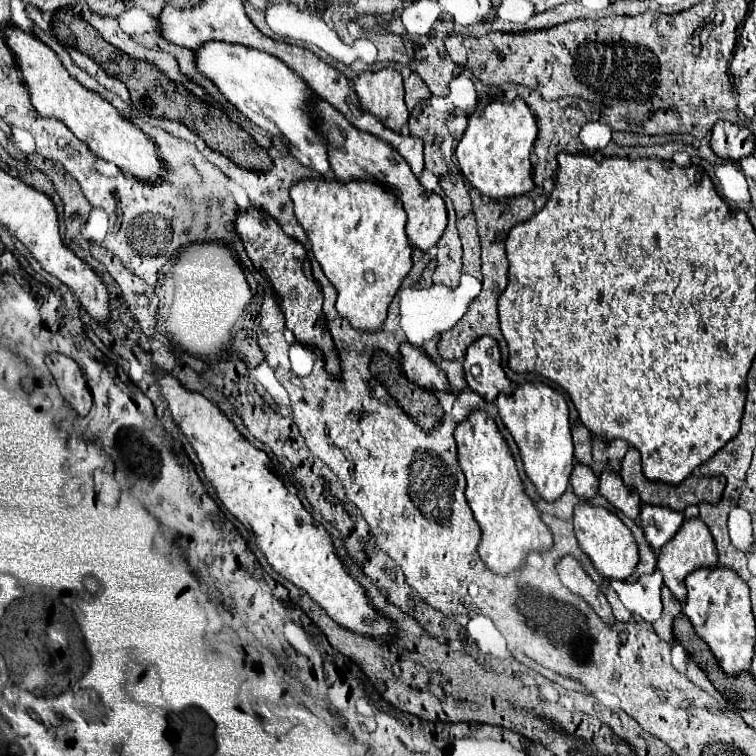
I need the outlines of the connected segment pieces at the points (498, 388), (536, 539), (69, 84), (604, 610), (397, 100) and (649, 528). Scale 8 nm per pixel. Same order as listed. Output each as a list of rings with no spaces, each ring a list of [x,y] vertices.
[[[482,337],[470,345],[464,359],[464,375],[478,395],[494,401],[500,393],[512,393],[510,379],[500,365],[500,351],[492,337]]]
[[[474,411],[456,427],[454,437],[458,441],[458,463],[466,475],[466,499],[482,529],[478,553],[484,565],[494,573],[516,573],[526,565],[530,553],[542,553],[554,545],[552,533],[540,519],[540,511],[534,507],[532,499],[526,495],[514,457],[488,413]]]
[[[16,27],[6,29],[6,41],[16,55],[32,105],[38,115],[60,119],[82,143],[88,145],[88,149],[96,157],[116,163],[120,169],[126,169],[132,177],[146,183],[154,183],[162,177],[160,173],[164,171],[164,161],[160,161],[160,157],[156,155],[154,141],[144,135],[136,125],[126,121],[118,113],[118,109],[112,107],[106,99],[102,99],[94,91],[88,91],[82,83],[70,77],[66,67],[60,63],[58,55],[48,45],[34,37],[28,37],[22,29]]]
[[[564,557],[558,563],[558,575],[562,579],[562,583],[576,595],[580,595],[586,603],[590,603],[590,607],[606,621],[606,625],[612,625],[616,619],[612,615],[612,607],[606,601],[604,593],[598,589],[598,585],[586,575],[586,571],[582,569],[580,561],[576,561],[574,557]]]
[[[396,69],[366,71],[354,81],[354,91],[358,95],[360,107],[388,129],[400,133],[408,121],[408,109],[404,103],[402,75]]]
[[[642,505],[640,513],[640,525],[646,535],[646,541],[652,545],[652,549],[658,553],[662,545],[666,545],[680,525],[684,523],[684,515],[680,511],[668,509],[668,507],[656,507],[656,505]]]

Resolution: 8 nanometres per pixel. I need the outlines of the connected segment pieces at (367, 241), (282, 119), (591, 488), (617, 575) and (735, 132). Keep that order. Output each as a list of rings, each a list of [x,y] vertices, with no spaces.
[[[298,181],[290,189],[294,213],[306,231],[312,253],[326,279],[336,287],[336,311],[358,331],[376,333],[388,315],[388,305],[412,269],[412,247],[404,233],[402,201],[372,181]]]
[[[206,41],[206,45],[194,49],[194,57],[198,71],[218,87],[224,99],[244,113],[244,117],[248,117],[254,125],[286,143],[294,159],[320,175],[330,171],[326,145],[314,131],[310,115],[306,113],[306,101],[312,91],[290,67],[270,53],[246,49],[244,45],[226,45],[224,41]]]
[[[582,463],[574,465],[570,485],[580,499],[592,499],[598,493],[598,477],[594,475],[594,471],[590,467],[586,467]]]
[[[580,503],[574,507],[574,531],[580,549],[590,557],[600,575],[608,579],[626,581],[634,573],[638,565],[638,545],[630,529],[626,529],[626,525],[618,519],[618,515],[614,515],[604,507]]]
[[[718,121],[712,129],[710,147],[718,157],[726,161],[740,161],[742,157],[752,155],[754,135],[746,127],[728,121]]]

